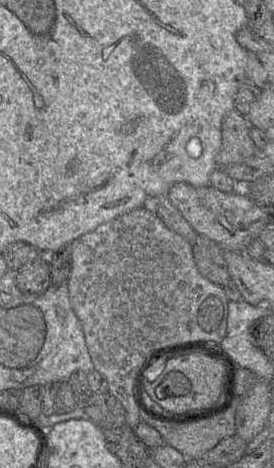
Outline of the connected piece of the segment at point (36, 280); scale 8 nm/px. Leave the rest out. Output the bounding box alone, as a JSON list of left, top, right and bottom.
[16,254,51,294]

